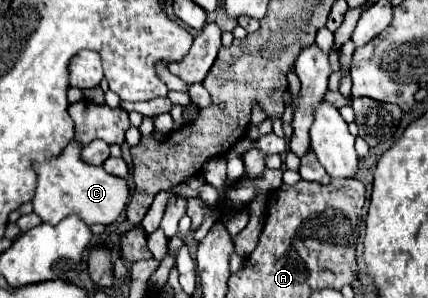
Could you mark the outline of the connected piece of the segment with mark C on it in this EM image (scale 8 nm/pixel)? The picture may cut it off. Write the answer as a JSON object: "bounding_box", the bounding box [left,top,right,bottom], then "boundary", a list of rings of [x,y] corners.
{"bounding_box":[32,141,128,225],"boundary":[[[70,141],[60,155],[50,157],[44,163],[32,163],[34,171],[38,173],[38,187],[32,199],[34,213],[48,223],[60,223],[66,215],[78,213],[88,225],[110,225],[120,217],[124,205],[128,203],[128,183],[126,179],[106,173],[104,167],[84,163],[80,151],[82,145],[78,141]]]}

